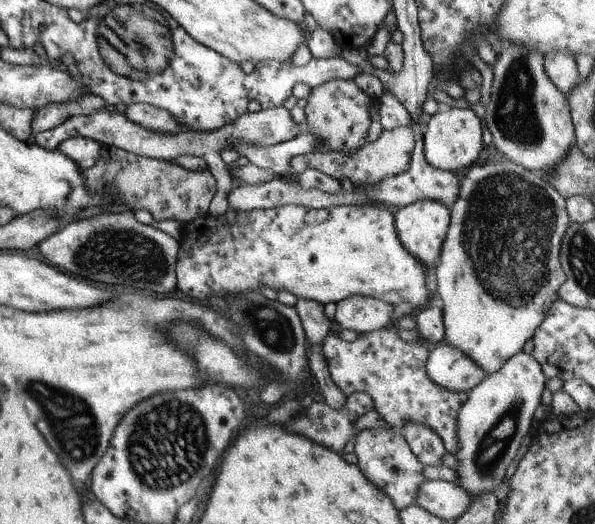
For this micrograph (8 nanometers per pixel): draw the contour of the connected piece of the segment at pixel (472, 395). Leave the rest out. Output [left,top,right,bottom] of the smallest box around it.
[453,350,546,502]

